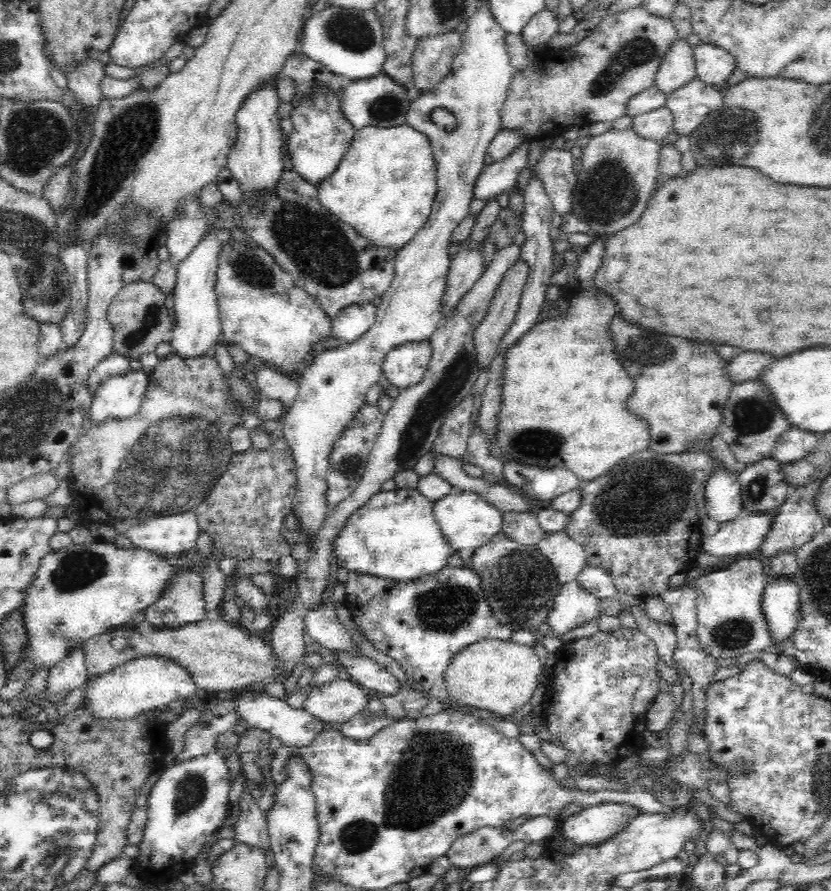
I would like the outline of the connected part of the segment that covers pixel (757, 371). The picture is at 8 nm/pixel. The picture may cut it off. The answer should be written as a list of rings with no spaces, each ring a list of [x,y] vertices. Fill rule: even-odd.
[[[742,352],[730,360],[729,376],[734,383],[757,380],[762,372],[766,371],[766,366],[770,362],[774,362],[774,358],[770,354]]]

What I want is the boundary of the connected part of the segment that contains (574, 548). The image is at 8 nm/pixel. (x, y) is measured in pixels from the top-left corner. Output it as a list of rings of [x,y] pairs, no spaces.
[[[561,531],[545,533],[544,538],[538,541],[537,547],[550,561],[560,585],[576,581],[587,565],[584,546]]]

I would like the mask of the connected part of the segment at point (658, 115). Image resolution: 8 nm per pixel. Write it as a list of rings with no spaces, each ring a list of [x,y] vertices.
[[[665,106],[633,118],[630,126],[638,136],[662,141],[673,130],[672,113]]]

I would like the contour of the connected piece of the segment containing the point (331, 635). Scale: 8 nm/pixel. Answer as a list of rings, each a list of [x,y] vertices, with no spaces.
[[[310,609],[305,614],[305,631],[318,644],[332,652],[344,651],[357,655],[359,649],[346,628],[338,621],[332,609]]]

